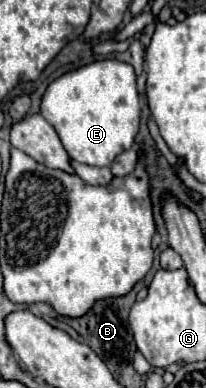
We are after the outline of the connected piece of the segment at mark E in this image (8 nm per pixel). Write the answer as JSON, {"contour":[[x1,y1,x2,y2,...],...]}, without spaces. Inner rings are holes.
{"contour":[[99,60,87,66,81,66,77,70,65,72,63,76,55,78,47,86,41,98,41,116,55,128,71,160,77,160,89,166,111,166,117,154,133,146,135,136,139,132,141,108,139,108,139,94,135,86,133,66,121,60]]}

